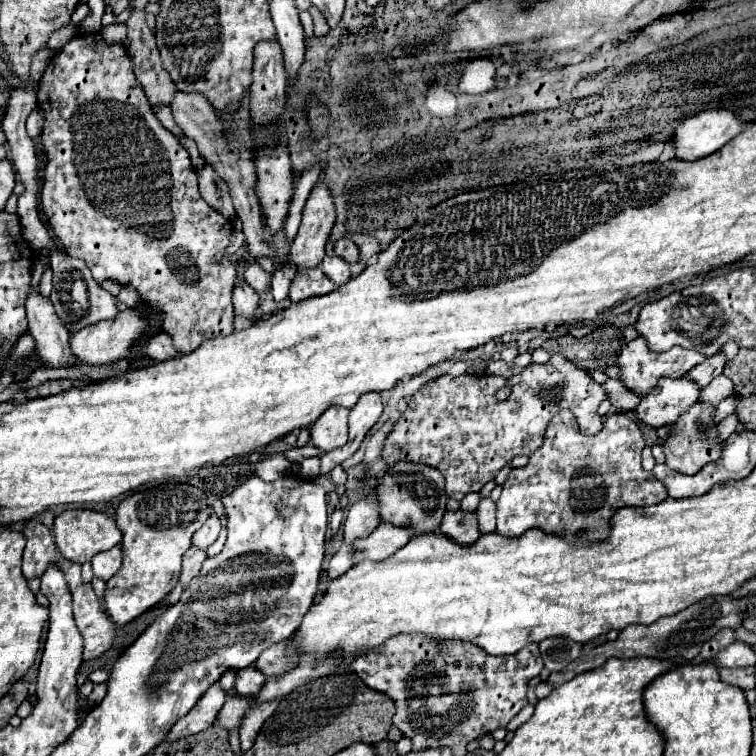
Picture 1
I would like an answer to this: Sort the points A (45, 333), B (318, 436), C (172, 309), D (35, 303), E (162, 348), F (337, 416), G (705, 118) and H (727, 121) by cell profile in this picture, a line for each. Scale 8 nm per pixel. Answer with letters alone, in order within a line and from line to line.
A D
B F
C
E
G H

